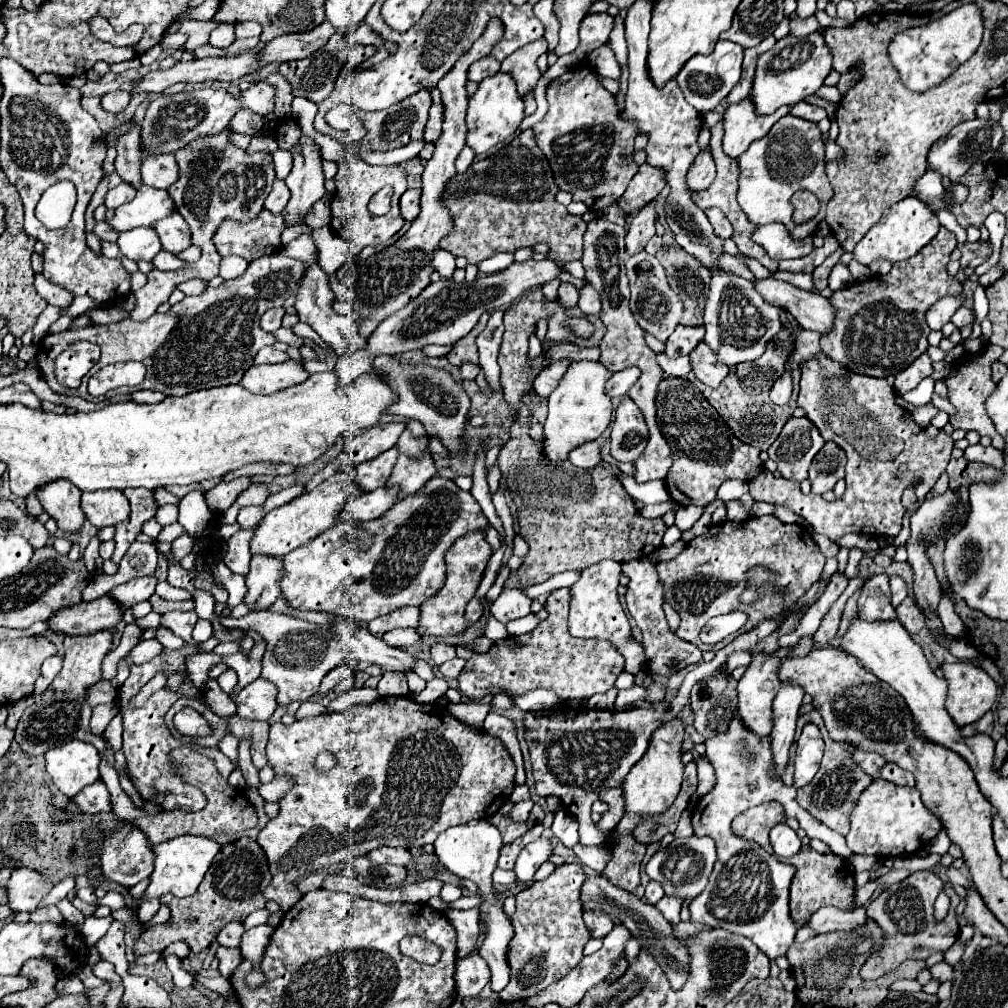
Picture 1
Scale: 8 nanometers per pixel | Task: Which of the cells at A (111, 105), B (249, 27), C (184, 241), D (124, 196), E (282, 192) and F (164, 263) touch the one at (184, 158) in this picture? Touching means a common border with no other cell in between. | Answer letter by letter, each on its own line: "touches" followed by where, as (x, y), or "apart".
A: apart
B: apart
C: touches (187, 224)
D: apart
E: touches (269, 193)
F: touches (173, 270)

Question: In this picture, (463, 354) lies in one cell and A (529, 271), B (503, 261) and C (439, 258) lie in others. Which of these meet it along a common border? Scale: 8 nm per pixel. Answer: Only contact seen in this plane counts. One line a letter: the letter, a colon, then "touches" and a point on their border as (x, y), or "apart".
A: touches (472, 328)
B: apart
C: apart

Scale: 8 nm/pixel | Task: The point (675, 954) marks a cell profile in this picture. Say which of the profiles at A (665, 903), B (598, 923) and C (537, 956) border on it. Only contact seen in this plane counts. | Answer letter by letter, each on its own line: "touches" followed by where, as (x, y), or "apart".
A: touches (662, 915)
B: touches (601, 913)
C: touches (579, 894)

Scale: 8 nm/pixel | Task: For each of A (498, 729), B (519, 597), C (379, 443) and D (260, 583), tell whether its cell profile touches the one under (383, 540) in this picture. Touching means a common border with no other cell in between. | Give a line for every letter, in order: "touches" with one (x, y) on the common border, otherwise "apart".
A: apart
B: apart
C: apart
D: touches (282, 576)

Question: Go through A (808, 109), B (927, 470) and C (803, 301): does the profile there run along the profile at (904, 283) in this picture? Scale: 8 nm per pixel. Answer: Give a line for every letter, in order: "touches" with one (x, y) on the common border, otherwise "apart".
A: apart
B: touches (847, 369)
C: touches (832, 316)

